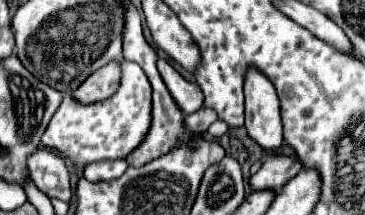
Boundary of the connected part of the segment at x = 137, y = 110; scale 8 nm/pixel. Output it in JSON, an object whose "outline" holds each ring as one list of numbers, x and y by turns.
{"outline":[[123,59,123,81,119,85,119,91,101,103,97,101,97,103,89,103,89,105,81,105,70,94,67,94,57,109,57,113,51,117,47,129,41,137,41,143,45,147,57,149,61,155,67,155,77,167,83,169,85,165,99,161,99,159,125,159,127,153,131,153,131,149,135,149,135,145,139,145,139,141,143,141,143,133,147,133,149,121,151,121,149,79,145,77,143,69,139,69,139,65]]}

